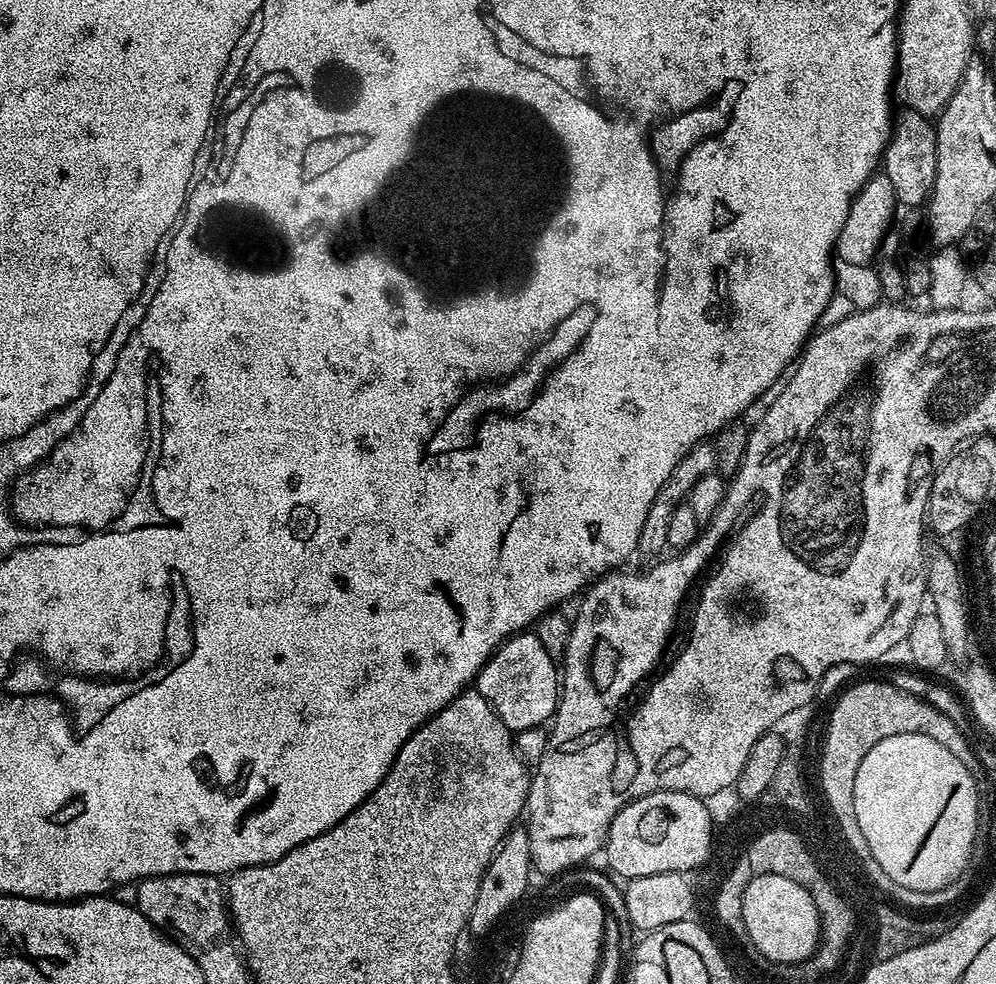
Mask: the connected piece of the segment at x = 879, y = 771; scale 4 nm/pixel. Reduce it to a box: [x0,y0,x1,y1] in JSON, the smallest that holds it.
[854,734,979,892]

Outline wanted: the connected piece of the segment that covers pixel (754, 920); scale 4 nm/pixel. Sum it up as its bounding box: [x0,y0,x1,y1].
[742,872,820,964]

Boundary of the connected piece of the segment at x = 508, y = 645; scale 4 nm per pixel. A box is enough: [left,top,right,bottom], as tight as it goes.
[474,630,562,734]

